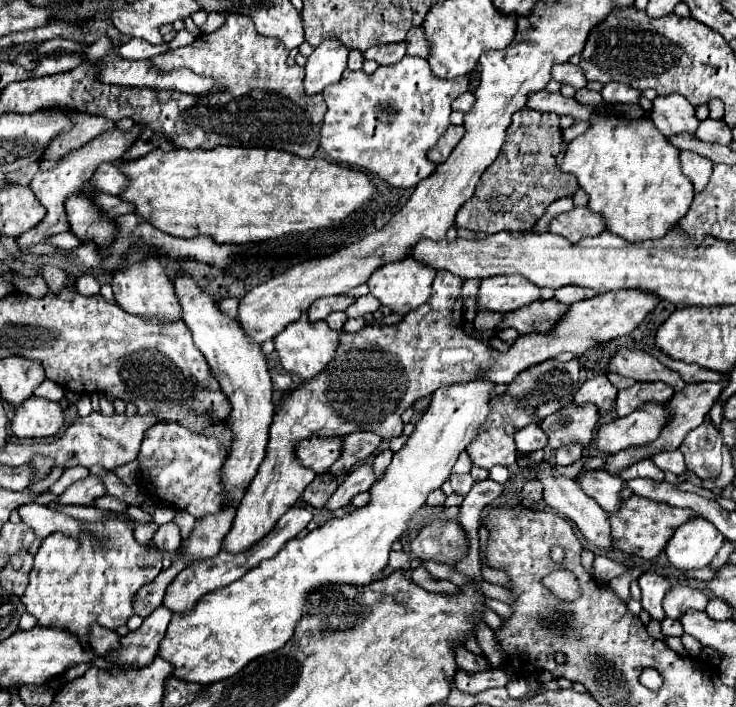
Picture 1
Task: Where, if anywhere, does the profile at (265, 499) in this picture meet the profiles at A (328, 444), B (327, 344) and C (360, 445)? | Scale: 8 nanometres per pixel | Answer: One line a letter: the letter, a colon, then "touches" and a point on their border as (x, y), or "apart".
A: touches (307, 438)
B: touches (327, 364)
C: touches (365, 430)

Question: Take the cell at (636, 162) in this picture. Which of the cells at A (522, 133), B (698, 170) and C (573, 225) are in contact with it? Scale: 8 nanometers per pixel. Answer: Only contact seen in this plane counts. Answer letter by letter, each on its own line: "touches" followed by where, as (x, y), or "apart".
A: touches (572, 174)
B: touches (683, 172)
C: touches (598, 214)

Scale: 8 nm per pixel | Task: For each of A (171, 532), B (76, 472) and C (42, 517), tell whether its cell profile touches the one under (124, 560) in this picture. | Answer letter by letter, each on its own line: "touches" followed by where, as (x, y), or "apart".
A: touches (158, 548)
B: apart
C: touches (67, 534)

